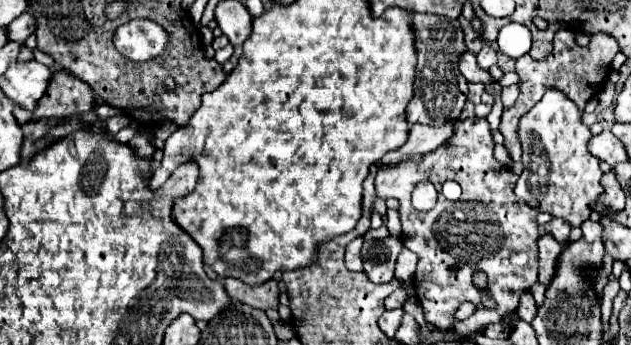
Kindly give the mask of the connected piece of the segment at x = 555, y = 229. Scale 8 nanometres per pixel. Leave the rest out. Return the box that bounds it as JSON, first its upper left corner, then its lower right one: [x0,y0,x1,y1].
[539,219,571,245]

